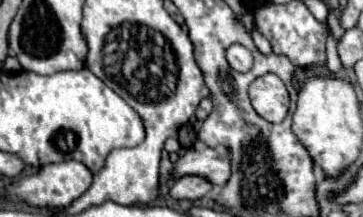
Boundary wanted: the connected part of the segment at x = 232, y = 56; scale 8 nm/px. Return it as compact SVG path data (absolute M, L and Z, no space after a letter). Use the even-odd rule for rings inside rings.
M233 44L227 51L227 60L231 65L237 65L237 62L239 62L239 67L240 67L240 59L251 59L251 67L253 65L253 58L250 52L242 45L240 44ZM246 51L246 53L244 53Z

